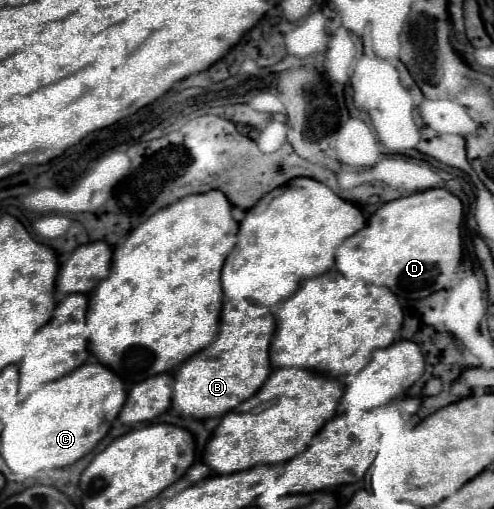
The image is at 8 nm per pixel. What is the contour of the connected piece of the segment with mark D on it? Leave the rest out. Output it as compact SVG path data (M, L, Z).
M428 189L380 205L366 227L336 249L336 269L352 279L382 285L406 301L424 299L446 287L462 259L462 203L446 189Z

